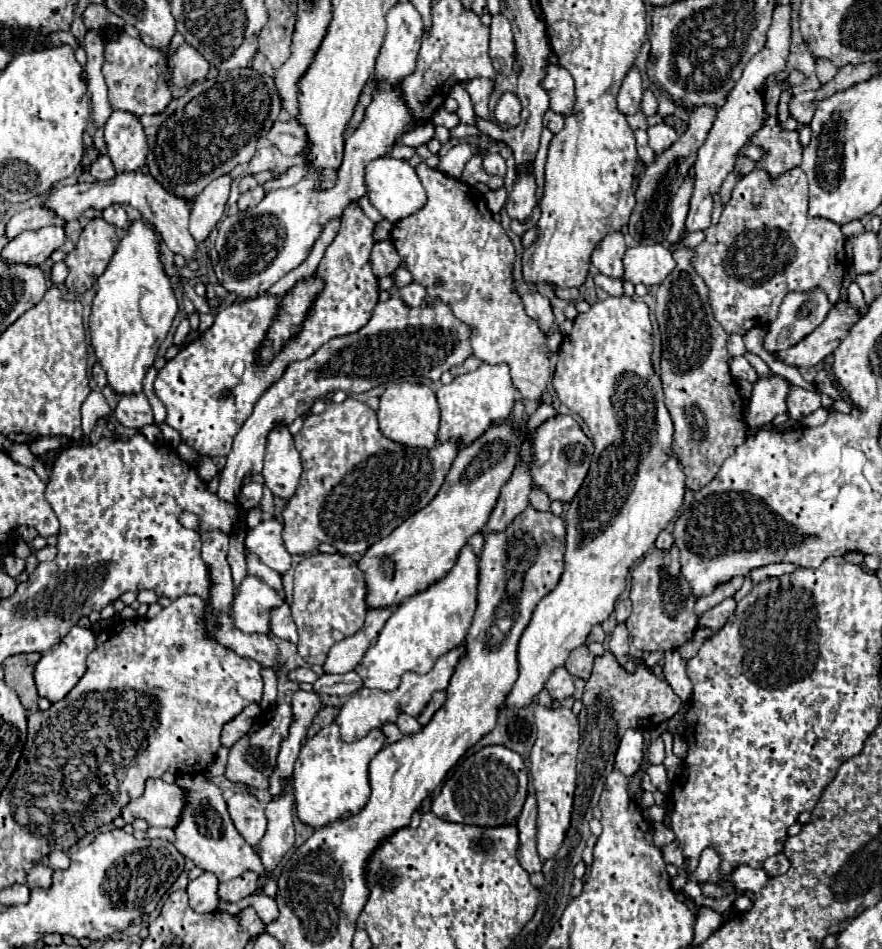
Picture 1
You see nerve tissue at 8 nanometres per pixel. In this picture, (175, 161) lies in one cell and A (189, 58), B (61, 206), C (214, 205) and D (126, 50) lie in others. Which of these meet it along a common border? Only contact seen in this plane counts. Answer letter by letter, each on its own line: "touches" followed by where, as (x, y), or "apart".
A: touches (192, 84)
B: touches (167, 188)
C: touches (208, 184)
D: touches (159, 111)

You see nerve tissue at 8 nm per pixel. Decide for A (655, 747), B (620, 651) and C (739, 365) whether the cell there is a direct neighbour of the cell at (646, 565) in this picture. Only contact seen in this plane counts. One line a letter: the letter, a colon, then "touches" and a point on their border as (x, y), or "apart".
A: apart
B: touches (628, 632)
C: apart

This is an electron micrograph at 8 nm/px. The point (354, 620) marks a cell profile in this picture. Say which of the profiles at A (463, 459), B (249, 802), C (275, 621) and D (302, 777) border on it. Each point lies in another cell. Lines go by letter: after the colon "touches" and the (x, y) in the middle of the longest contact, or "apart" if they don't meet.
A: touches (364, 583)
B: apart
C: touches (294, 623)
D: apart

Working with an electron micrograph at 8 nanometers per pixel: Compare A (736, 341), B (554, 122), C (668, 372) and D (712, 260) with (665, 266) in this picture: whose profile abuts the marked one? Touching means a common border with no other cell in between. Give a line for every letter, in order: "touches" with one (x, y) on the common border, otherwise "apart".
A: apart
B: apart
C: touches (672, 270)
D: apart

